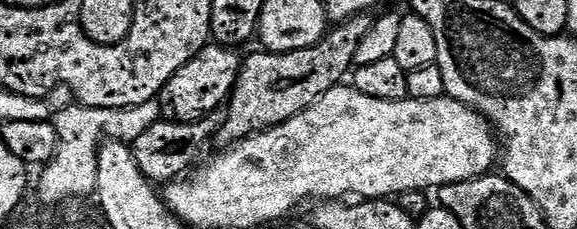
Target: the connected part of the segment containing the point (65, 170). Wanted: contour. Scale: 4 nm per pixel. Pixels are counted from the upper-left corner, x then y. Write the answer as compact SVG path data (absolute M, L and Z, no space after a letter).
M148 100L139 106L131 106L130 108L87 108L76 102L70 103L70 105L70 108L61 108L58 112L56 109L55 115L52 117L51 122L59 134L57 153L53 156L53 161L50 164L44 165L42 172L45 173L38 180L36 177L35 180L37 196L45 204L65 204L68 200L81 200L84 196L92 197L97 191L99 150L103 141L108 138L131 142L135 138L139 138L139 134L151 130L151 126L155 126L163 116L161 105L157 100Z

